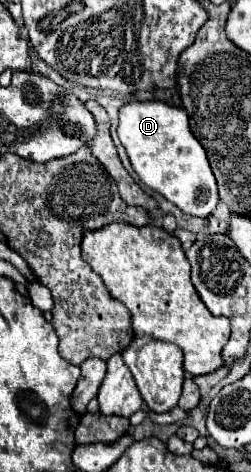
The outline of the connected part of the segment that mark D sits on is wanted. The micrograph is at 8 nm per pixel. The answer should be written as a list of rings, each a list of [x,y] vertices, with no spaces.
[[[131,101],[119,109],[119,141],[141,179],[151,191],[163,195],[183,213],[209,217],[219,203],[215,175],[205,149],[189,129],[189,115],[183,107],[163,101]]]

